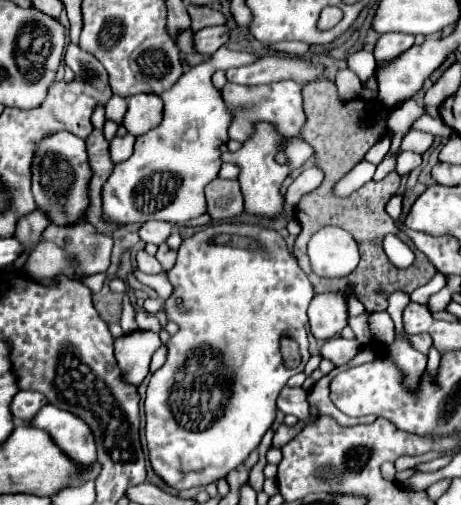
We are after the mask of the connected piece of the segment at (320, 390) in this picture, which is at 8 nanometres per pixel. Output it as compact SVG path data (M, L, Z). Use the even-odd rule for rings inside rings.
M338 367L332 369L328 375L324 375L320 381L316 381L316 385L308 391L310 407L316 407L318 415L328 415L344 427L352 427L352 425L360 425L360 423L372 423L376 419L372 415L368 415L368 417L348 417L348 415L344 415L342 411L336 409L336 405L330 401L330 389L328 389L334 375L338 375Z

